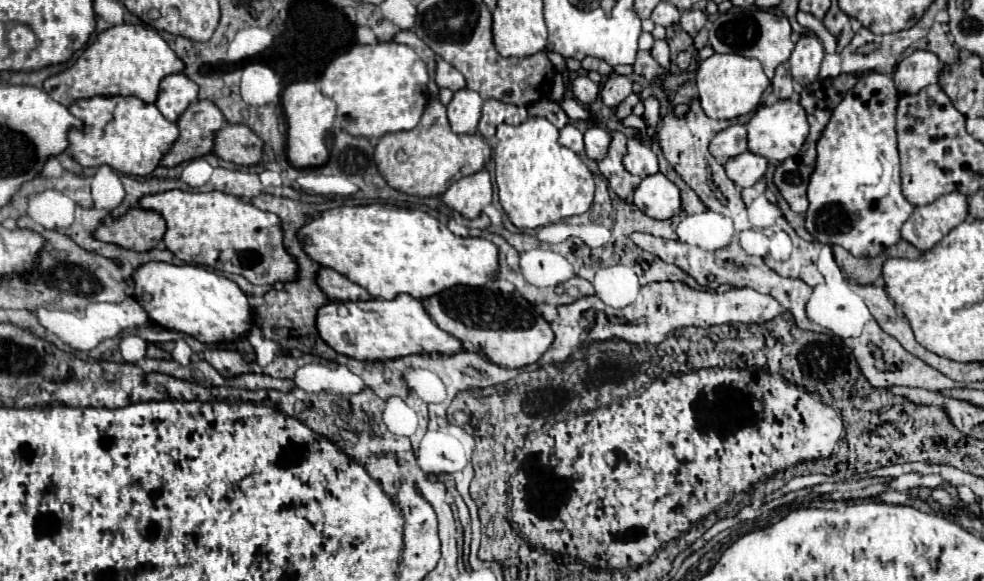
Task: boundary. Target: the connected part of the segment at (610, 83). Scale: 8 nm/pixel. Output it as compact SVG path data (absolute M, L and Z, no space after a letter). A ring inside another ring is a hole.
M612 75L612 77L608 77L606 85L602 87L600 97L602 97L604 105L616 107L616 105L620 105L630 93L632 93L632 79L630 79L630 77L624 77L624 75Z

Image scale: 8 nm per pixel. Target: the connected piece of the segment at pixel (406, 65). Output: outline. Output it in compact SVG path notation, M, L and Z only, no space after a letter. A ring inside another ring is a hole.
M396 41L376 45L354 45L326 67L320 87L338 105L340 127L354 137L378 139L386 133L408 131L420 123L428 103L426 63L414 49Z

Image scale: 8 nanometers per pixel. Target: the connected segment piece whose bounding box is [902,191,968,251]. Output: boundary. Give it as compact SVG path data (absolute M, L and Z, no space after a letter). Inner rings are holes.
M958 191L942 195L940 199L936 199L934 203L926 205L926 207L916 207L914 215L902 227L902 239L912 243L920 251L930 251L944 235L948 235L950 229L960 225L966 217L968 217L968 197L966 195L962 195Z

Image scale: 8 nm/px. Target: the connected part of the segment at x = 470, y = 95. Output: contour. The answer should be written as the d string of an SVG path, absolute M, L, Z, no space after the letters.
M460 89L448 105L448 119L454 133L474 133L480 121L484 99L470 89Z

